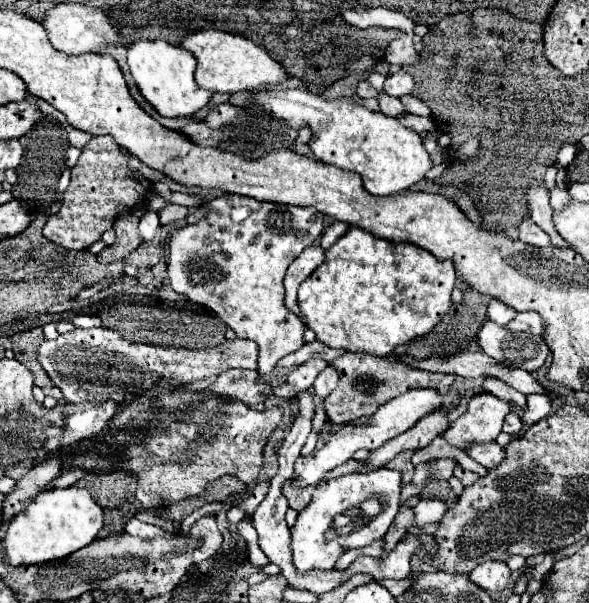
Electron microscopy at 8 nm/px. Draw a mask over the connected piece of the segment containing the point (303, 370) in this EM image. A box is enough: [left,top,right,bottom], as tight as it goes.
[273,360,327,398]

